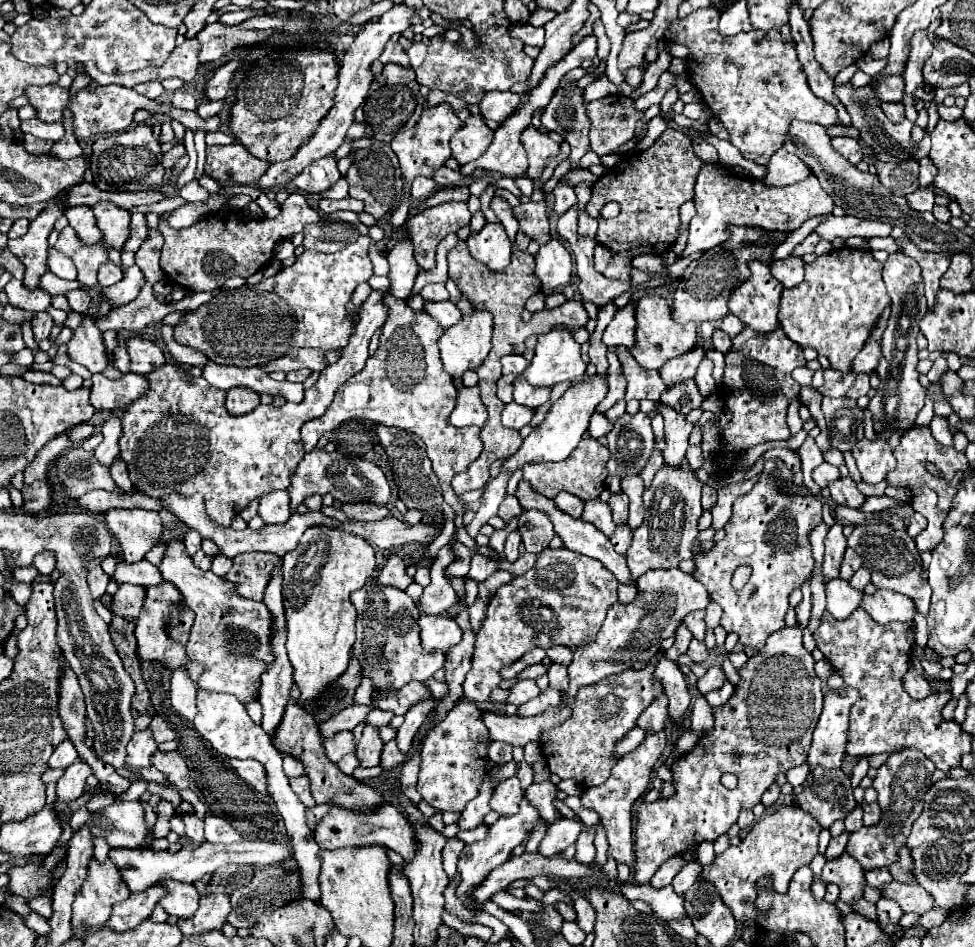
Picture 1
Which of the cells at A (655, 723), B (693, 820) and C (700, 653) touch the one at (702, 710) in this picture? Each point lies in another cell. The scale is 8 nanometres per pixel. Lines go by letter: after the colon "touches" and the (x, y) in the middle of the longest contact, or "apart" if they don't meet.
A: apart
B: touches (713, 724)
C: apart

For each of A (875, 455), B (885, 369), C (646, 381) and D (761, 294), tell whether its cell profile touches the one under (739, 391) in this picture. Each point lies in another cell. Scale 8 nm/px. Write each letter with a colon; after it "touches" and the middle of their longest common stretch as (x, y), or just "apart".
A: apart
B: apart
C: apart
D: touches (760, 331)

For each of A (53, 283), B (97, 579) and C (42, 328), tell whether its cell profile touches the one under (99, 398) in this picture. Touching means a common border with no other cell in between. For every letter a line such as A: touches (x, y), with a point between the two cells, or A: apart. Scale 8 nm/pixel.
A: apart
B: apart
C: apart

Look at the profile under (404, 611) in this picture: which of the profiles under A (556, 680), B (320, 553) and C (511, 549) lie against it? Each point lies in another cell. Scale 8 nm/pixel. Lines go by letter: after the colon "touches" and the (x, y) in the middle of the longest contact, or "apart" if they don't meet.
A: apart
B: touches (356, 614)
C: apart

